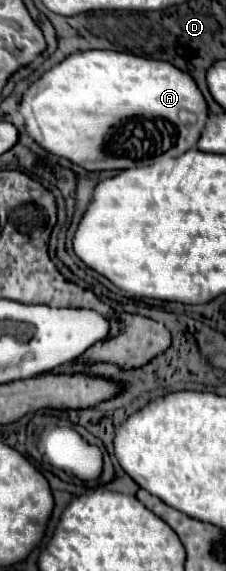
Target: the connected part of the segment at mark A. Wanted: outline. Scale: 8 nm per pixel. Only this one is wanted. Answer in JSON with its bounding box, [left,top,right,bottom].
[20,51,208,171]

